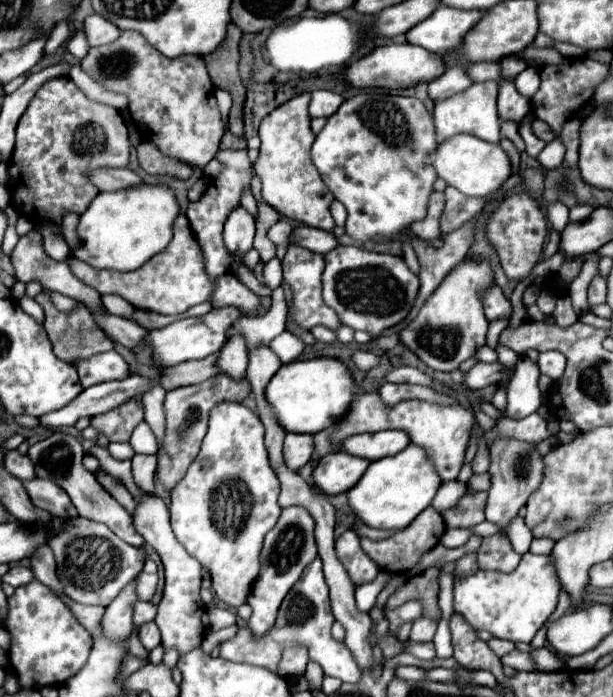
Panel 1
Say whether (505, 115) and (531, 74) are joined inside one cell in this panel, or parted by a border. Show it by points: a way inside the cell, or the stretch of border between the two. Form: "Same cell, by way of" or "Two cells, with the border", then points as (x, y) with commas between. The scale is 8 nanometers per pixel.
Two cells, with the border (514, 80), (516, 91), (520, 93), (521, 96), (526, 97), (526, 99), (531, 100)

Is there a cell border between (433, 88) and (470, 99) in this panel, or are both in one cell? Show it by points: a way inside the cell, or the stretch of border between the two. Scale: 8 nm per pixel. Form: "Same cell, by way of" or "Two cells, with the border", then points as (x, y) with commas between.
Two cells, with the border (435, 103), (447, 98), (452, 98), (454, 95), (456, 95), (456, 93), (461, 93), (462, 91), (468, 89), (468, 87), (473, 83)

